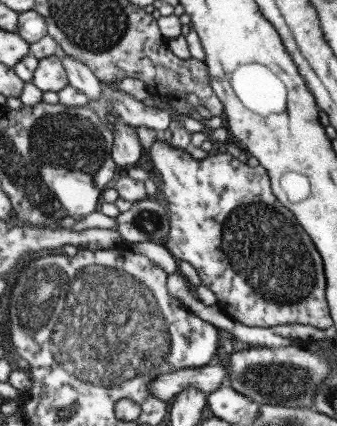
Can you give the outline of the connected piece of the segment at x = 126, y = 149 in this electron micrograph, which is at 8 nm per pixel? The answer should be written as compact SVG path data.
M117 118L111 119L115 126L112 158L124 170L134 166L142 156L142 145L136 135L136 127L124 124Z

